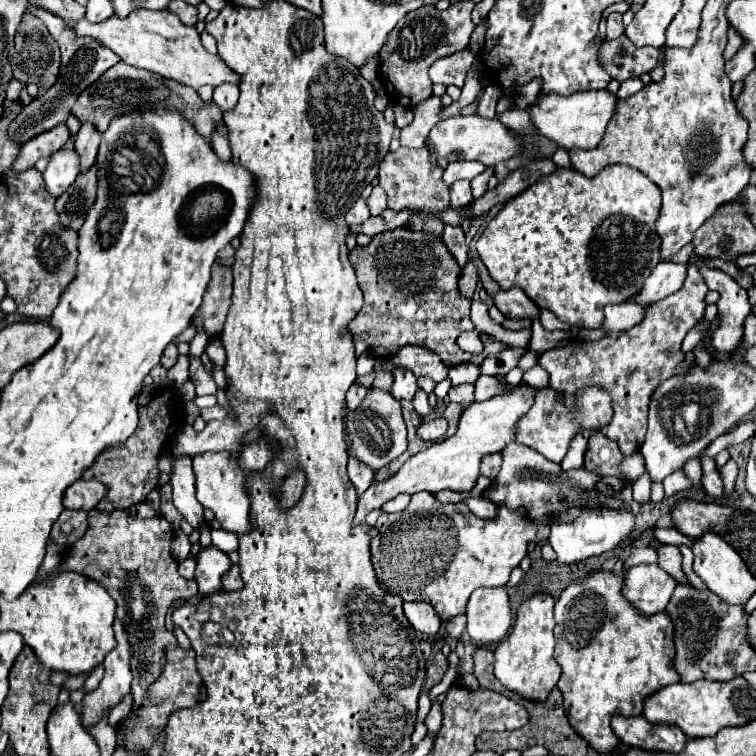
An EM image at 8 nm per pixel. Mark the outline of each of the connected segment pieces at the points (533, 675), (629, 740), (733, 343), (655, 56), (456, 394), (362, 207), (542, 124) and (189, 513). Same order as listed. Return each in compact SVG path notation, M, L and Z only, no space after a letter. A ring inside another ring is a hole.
M536 593L530 597L530 601L524 601L518 607L516 621L512 625L512 631L506 639L500 641L498 649L494 651L494 673L496 679L512 693L520 695L522 699L542 703L550 695L550 691L556 687L560 679L560 665L554 661L554 599L546 593Z
M612 717L612 729L620 737L622 743L630 747L638 747L644 751L668 751L668 753L680 753L688 741L684 731L676 731L676 745L670 745L662 741L658 735L652 733L652 723L648 723L644 717Z
M698 265L704 281L710 289L720 293L718 299L718 327L712 333L712 345L720 353L734 353L744 341L744 319L750 315L752 305L748 303L746 289L742 289L732 277L722 271Z
M622 35L616 41L604 41L600 47L600 61L608 67L608 73L616 81L626 81L650 73L656 65L664 65L664 53L652 47L632 47L628 37Z
M460 385L460 387L452 387L448 393L450 401L456 401L465 407L472 404L474 400L474 385Z
M358 199L354 203L354 207L346 213L346 221L348 221L348 225L360 225L366 219L368 219L368 205L364 199Z
M608 89L600 91L580 91L576 95L548 95L548 99L536 99L536 103L530 107L532 121L540 135L556 141L564 149L580 147L580 149L594 149L604 137L606 125L616 113L616 101L618 97L612 95Z
M180 457L174 461L174 475L170 483L174 487L174 505L178 507L182 517L192 525L194 531L200 531L202 527L206 527L204 507L196 499L194 471L192 471L190 457Z

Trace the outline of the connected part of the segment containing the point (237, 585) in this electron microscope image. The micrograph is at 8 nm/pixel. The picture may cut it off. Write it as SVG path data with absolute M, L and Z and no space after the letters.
M232 565L232 571L224 573L222 589L224 589L224 591L240 591L242 587L244 587L244 583L242 583L242 577L240 577L240 571L238 571L238 565Z

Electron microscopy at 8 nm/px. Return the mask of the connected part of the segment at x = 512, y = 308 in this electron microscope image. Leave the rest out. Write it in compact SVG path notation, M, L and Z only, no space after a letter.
M500 289L494 295L494 305L510 319L538 319L540 307L520 289Z

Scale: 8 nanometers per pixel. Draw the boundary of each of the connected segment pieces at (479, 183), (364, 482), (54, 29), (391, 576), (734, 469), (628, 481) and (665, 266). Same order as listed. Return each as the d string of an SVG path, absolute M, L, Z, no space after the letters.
M488 167L482 175L478 175L476 179L472 179L472 195L474 195L474 199L480 199L486 193L488 181L490 181L492 175L494 175L494 167Z
M352 453L348 455L350 459L348 459L348 475L350 475L350 481L354 483L354 487L356 487L356 491L358 495L362 495L364 491L366 491L366 487L370 487L370 483L374 481L374 477L372 477L372 469L362 461L358 461Z
M30 5L26 9L26 12L40 17L46 23L48 31L52 33L52 37L58 41L60 51L62 51L62 67L60 67L60 73L62 75L60 75L60 79L56 81L56 85L48 93L44 93L42 97L34 99L30 105L26 105L20 111L20 115L12 121L8 133L10 133L10 139L14 139L18 143L26 143L34 135L40 135L42 131L48 131L48 129L56 127L58 123L64 123L66 117L68 117L68 107L72 107L72 103L78 99L80 91L84 91L104 71L108 71L110 67L114 67L120 61L120 57L112 49L104 47L102 43L98 43L92 37L78 37L62 19L58 19L54 15L48 15L48 11L40 11L40 9L36 9L36 7Z
M420 491L412 495L410 505L402 513L382 513L378 517L376 529L378 537L372 539L372 565L378 577L380 587L390 595L400 595L404 601L426 601L430 603L442 621L450 621L456 615L466 611L468 597L478 587L502 587L514 567L528 553L530 541L546 541L550 535L550 523L536 525L530 519L524 519L522 511L510 511L506 507L498 507L498 517L494 521L478 519L466 503L442 505L428 491Z
M730 459L719 470L719 473L724 484L724 495L728 496L733 491L735 480L738 474L738 467L736 463Z
M634 453L632 457L624 457L624 461L622 461L622 473L624 473L624 487L630 487L636 479L638 479L638 475L644 471L644 459L640 457L640 453Z
M670 261L658 263L652 275L648 277L648 283L644 283L644 291L640 291L640 295L636 295L636 299L632 301L650 305L676 293L686 279L686 269L688 265L680 265L680 263L670 263Z

